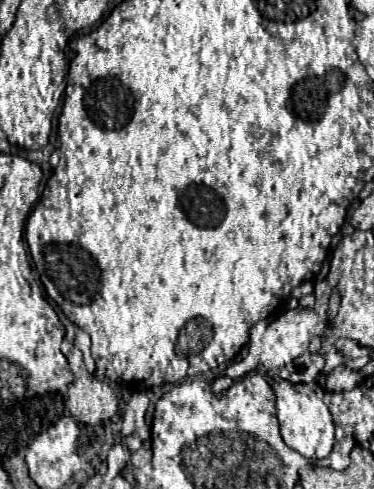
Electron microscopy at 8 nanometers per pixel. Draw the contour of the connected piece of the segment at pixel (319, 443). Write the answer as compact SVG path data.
M280 379L276 383L274 395L276 395L276 401L274 401L276 417L278 417L280 435L282 435L284 443L290 449L304 455L306 459L324 459L326 455L330 455L334 441L336 441L334 439L334 421L332 421L328 407L322 401L322 395L306 383L294 385L284 379Z

